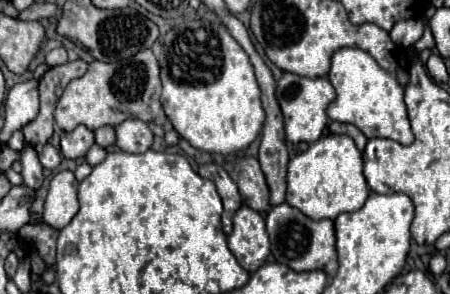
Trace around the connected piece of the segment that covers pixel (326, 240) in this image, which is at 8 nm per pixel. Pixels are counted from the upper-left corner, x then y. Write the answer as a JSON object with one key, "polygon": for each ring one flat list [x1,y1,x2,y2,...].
{"polygon":[[287,202,271,208,265,218,267,232,271,238,271,252,281,262,293,268,295,272,305,270,325,270,331,278,337,272,337,254,335,254,335,228,333,220,311,220,301,210,289,206]]}

